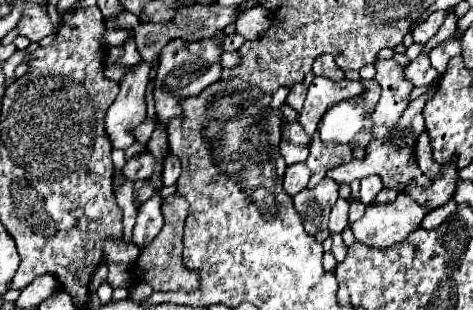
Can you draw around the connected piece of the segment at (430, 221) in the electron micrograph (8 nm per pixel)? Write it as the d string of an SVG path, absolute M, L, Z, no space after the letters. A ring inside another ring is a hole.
M455 200L445 202L443 206L439 206L437 210L429 212L429 214L425 216L425 220L421 222L421 228L425 228L425 230L433 230L433 228L441 226L441 224L455 212L455 208L457 208L457 202L455 202Z

